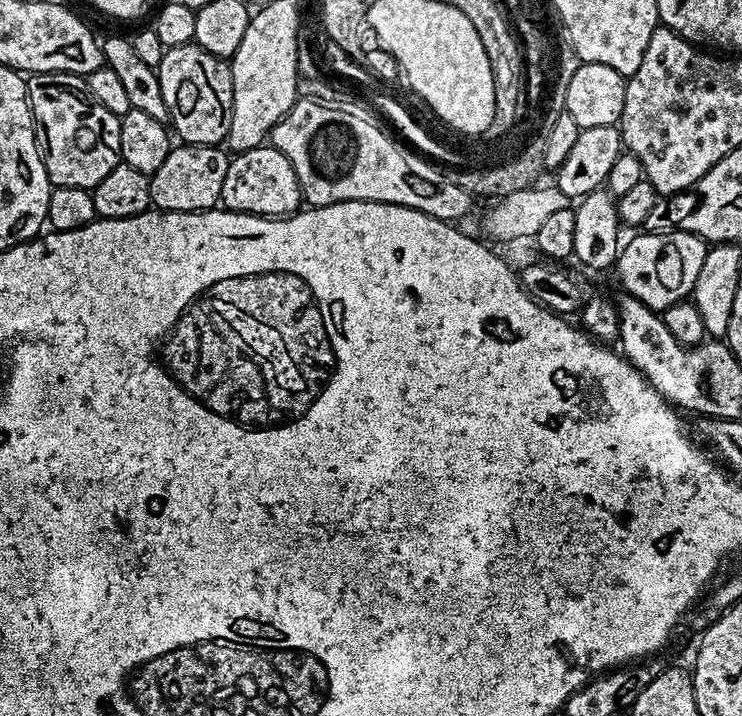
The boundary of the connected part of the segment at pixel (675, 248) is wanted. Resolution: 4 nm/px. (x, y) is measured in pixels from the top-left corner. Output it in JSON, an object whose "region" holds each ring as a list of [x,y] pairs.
{"region":[[[641,231],[636,235],[640,236],[621,247],[614,265],[623,291],[657,310],[687,301],[698,282],[702,262],[706,262],[709,249],[706,241],[689,232]]]}

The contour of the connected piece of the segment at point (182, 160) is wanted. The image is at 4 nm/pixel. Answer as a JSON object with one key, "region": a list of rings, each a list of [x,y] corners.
{"region":[[[181,143],[166,154],[166,162],[150,176],[152,208],[161,212],[207,212],[220,204],[229,153],[214,144]]]}

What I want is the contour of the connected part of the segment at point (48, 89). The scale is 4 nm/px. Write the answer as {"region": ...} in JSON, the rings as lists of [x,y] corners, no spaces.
{"region":[[[38,72],[29,75],[28,105],[32,111],[32,123],[36,130],[36,145],[40,147],[40,157],[46,166],[48,180],[57,188],[78,186],[89,190],[96,188],[114,166],[122,161],[120,158],[120,117],[110,114],[90,94],[87,79],[69,72]]]}

